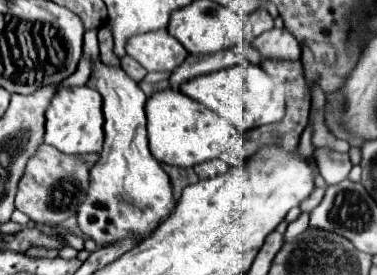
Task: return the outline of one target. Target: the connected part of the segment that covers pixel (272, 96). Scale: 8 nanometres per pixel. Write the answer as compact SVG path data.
M237 64L227 70L219 70L217 74L193 78L193 82L185 82L185 86L181 86L181 92L217 112L221 118L229 120L239 132L275 124L285 114L283 86L269 78L269 74L265 74L265 70L261 70L257 64Z

